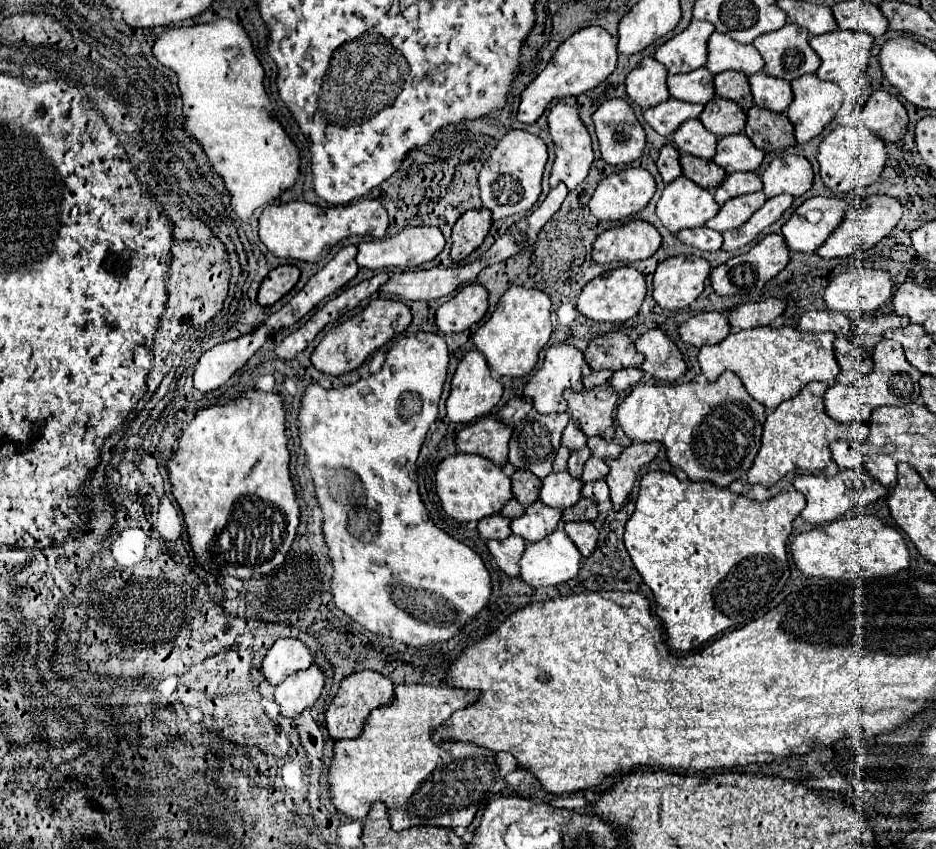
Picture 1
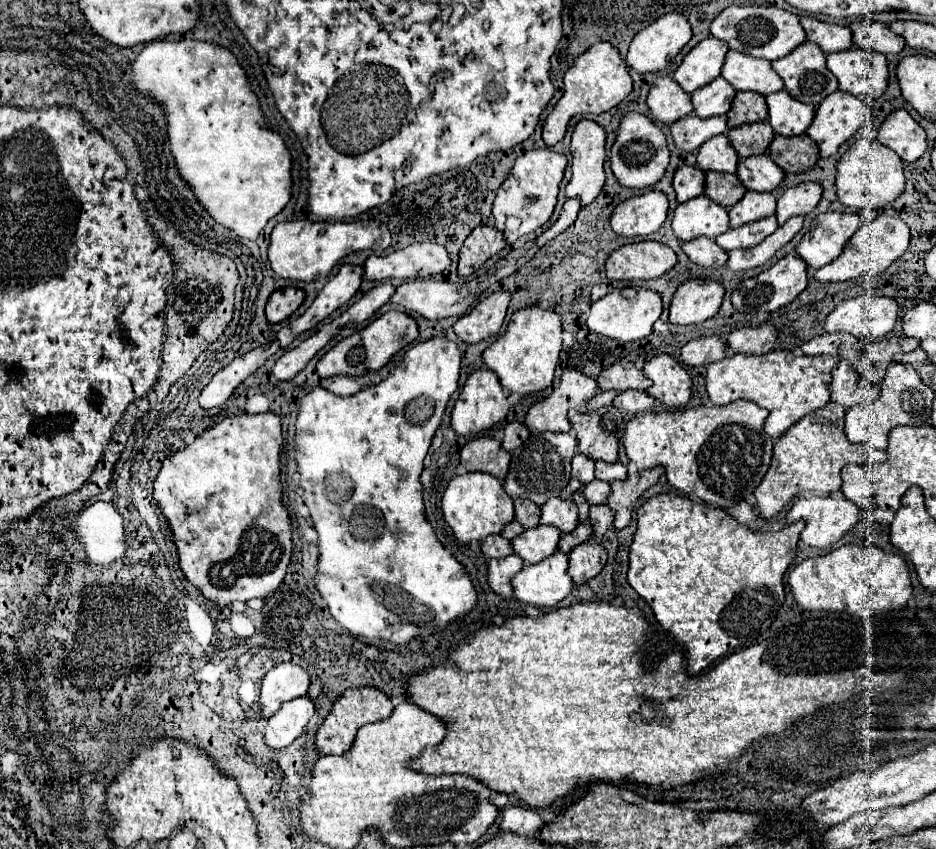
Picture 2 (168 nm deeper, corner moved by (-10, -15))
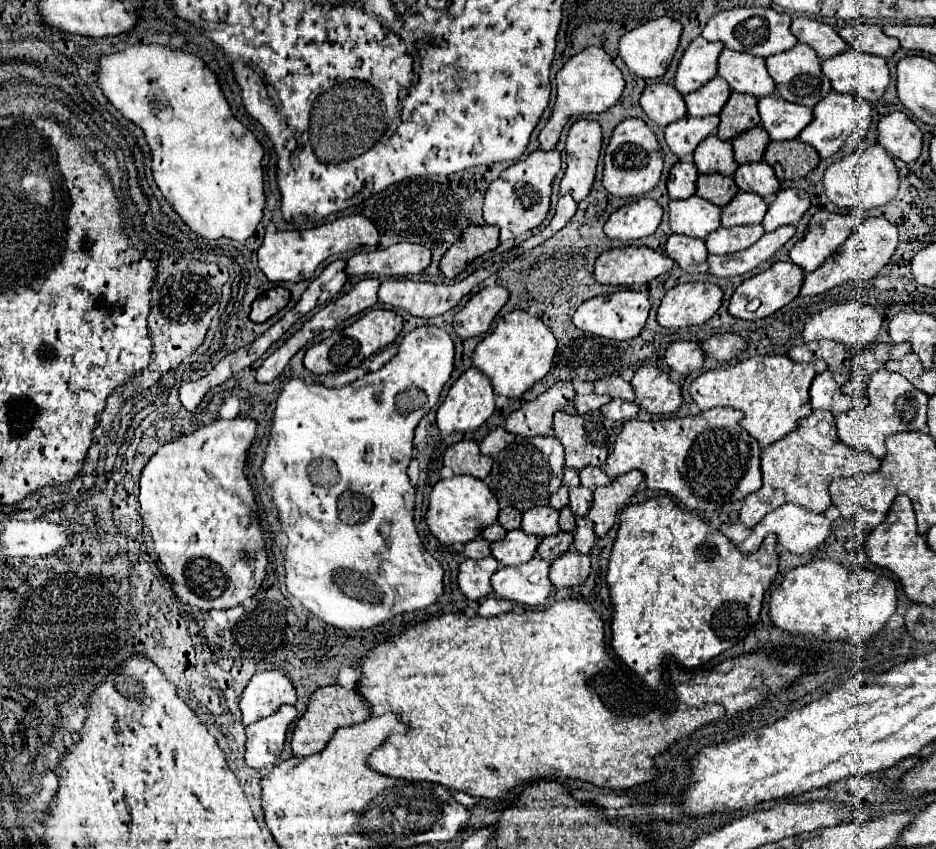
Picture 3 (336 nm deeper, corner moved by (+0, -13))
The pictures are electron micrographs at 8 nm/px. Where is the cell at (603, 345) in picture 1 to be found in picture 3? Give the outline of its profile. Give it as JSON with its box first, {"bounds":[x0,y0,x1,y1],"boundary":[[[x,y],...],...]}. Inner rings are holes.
{"bounds":[594,376,634,400],"boundary":[[[606,376],[594,382],[594,392],[596,394],[608,394],[612,398],[624,398],[624,400],[634,400],[634,388],[630,382],[626,382],[622,376]]]}

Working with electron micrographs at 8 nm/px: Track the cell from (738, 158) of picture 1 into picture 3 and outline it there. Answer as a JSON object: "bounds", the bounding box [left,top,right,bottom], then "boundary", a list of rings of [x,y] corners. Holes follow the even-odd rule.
{"bounds":[734,160,780,198],"boundary":[[[764,160],[738,166],[738,170],[734,172],[734,182],[738,184],[740,190],[756,192],[762,198],[778,192],[780,186],[774,170],[770,170],[770,166],[766,166]]]}

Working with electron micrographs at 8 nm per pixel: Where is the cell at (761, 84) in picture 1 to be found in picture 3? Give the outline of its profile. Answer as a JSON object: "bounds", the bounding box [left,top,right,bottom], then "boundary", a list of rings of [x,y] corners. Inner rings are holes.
{"bounds":[758,94,812,140],"boundary":[[[776,94],[760,98],[758,112],[762,118],[762,126],[772,140],[792,140],[812,120],[812,108],[806,108],[802,104],[790,104]]]}

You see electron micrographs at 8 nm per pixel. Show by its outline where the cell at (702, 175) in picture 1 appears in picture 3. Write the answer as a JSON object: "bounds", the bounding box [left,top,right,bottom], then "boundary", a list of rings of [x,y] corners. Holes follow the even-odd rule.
{"bounds":[696,174,738,206],"boundary":[[[700,174],[698,184],[696,184],[696,196],[716,204],[716,206],[726,206],[734,196],[738,194],[738,186],[732,180],[732,176],[722,176],[722,174]]]}

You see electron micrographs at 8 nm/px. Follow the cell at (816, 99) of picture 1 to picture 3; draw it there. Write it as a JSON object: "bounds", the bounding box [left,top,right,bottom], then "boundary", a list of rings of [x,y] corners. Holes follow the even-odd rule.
{"bounds":[800,92,872,158],"boundary":[[[830,92],[826,98],[822,98],[816,106],[814,106],[814,118],[812,122],[800,132],[800,140],[814,146],[816,152],[820,154],[820,158],[830,158],[832,154],[836,154],[844,140],[856,130],[856,128],[862,128],[862,130],[868,130],[870,126],[870,120],[872,120],[872,112],[870,112],[870,104],[866,100],[860,100],[860,98],[854,98],[852,94],[840,94],[840,92]]]}

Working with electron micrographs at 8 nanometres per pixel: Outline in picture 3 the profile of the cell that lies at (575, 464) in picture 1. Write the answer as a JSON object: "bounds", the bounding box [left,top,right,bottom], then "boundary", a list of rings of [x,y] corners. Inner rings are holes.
{"bounds":[560,506,576,532],"boundary":[[[564,506],[560,510],[560,528],[562,530],[568,530],[568,532],[572,532],[576,528],[576,516],[572,514],[570,506]]]}

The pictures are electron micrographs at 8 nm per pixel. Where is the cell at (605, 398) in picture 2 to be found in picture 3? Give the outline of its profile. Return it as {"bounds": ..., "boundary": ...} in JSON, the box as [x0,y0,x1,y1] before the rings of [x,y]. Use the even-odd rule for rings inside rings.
{"bounds":[574,394,612,414],"boundary":[[[586,394],[586,396],[576,396],[576,400],[574,400],[574,404],[576,404],[576,410],[578,410],[578,414],[586,414],[586,412],[590,412],[590,410],[598,410],[600,406],[604,406],[606,402],[610,402],[612,398],[608,398],[608,396],[600,396],[600,394]]]}

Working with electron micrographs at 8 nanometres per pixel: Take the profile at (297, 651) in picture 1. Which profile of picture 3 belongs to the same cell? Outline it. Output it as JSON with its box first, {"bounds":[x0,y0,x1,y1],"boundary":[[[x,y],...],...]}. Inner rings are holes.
{"bounds":[240,670,296,726],"boundary":[[[278,670],[256,672],[240,698],[242,724],[248,726],[252,722],[258,722],[274,714],[278,706],[294,702],[296,702],[296,690],[290,678],[286,678],[286,674]]]}

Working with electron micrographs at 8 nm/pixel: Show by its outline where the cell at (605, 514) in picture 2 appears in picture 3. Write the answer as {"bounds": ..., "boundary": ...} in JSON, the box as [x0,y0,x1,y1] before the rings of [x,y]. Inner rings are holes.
{"bounds":[574,516,596,554],"boundary":[[[578,516],[574,530],[574,548],[586,554],[594,546],[594,540],[596,540],[594,522],[588,516]]]}

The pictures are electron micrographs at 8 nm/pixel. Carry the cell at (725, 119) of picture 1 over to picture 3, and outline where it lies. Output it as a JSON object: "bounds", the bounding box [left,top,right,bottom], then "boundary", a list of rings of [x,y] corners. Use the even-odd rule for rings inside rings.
{"bounds":[730,126,770,164],"boundary":[[[762,126],[746,130],[744,134],[738,134],[730,140],[732,150],[734,150],[734,158],[738,164],[760,162],[768,142],[770,142],[770,136],[766,134],[766,130]]]}

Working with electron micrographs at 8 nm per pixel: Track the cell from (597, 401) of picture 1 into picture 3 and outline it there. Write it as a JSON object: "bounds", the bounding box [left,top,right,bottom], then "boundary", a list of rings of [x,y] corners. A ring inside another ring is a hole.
{"bounds":[554,412,612,466],"boundary":[[[566,412],[554,414],[554,436],[566,450],[566,466],[602,466],[608,458],[608,436],[612,422],[600,412],[568,416]]]}

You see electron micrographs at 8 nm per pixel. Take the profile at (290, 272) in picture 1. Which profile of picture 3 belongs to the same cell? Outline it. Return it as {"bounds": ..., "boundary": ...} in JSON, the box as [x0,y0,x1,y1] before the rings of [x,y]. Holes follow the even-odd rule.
{"bounds":[250,286,290,322],"boundary":[[[282,286],[270,288],[268,292],[264,292],[262,296],[258,296],[252,304],[252,312],[250,312],[250,320],[252,322],[266,322],[270,316],[278,314],[290,300],[290,292]]]}

